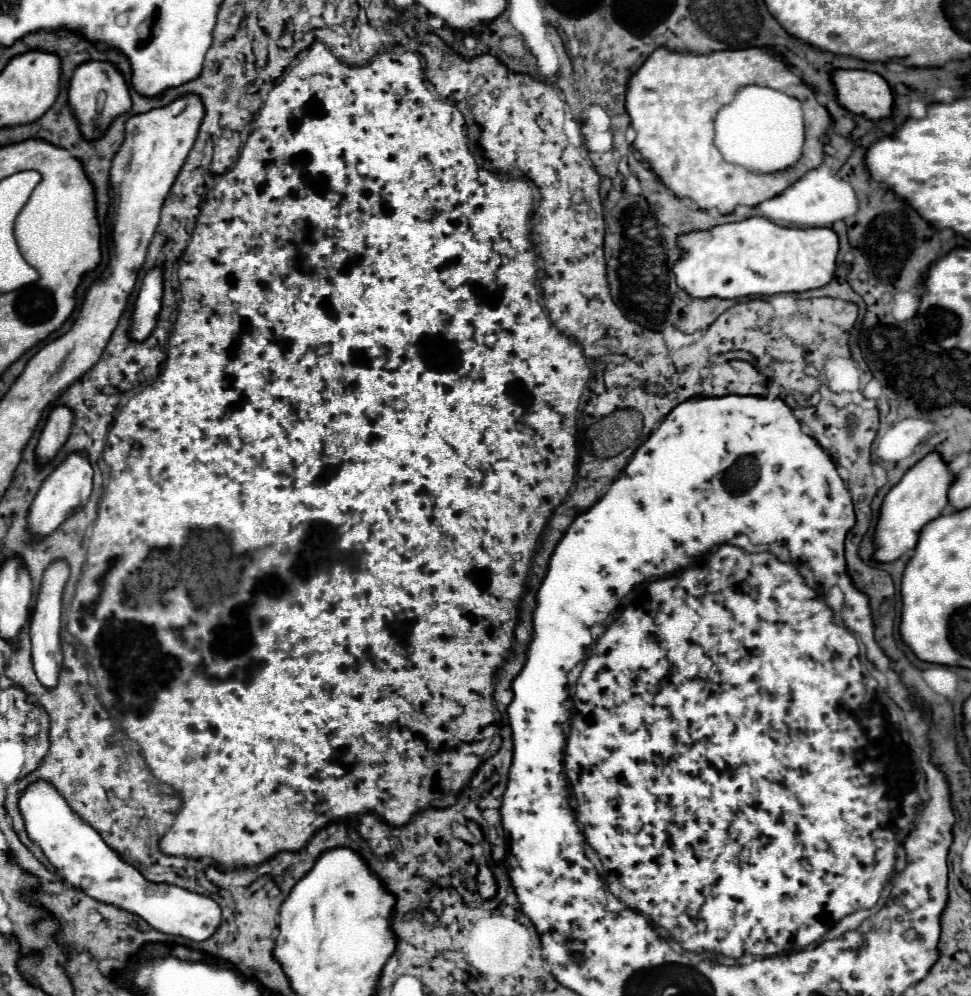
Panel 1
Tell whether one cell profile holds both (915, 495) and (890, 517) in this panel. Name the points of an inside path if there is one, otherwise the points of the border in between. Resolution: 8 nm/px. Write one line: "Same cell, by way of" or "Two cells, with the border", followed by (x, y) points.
Same cell, by way of (903, 505)

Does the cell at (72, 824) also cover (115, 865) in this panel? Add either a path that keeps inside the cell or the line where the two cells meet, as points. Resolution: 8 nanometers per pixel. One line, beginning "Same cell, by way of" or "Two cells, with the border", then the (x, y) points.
Same cell, by way of (103, 864)

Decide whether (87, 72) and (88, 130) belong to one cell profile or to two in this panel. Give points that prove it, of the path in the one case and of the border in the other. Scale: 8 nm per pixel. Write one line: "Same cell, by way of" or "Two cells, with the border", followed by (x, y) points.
Same cell, by way of (91, 99)

